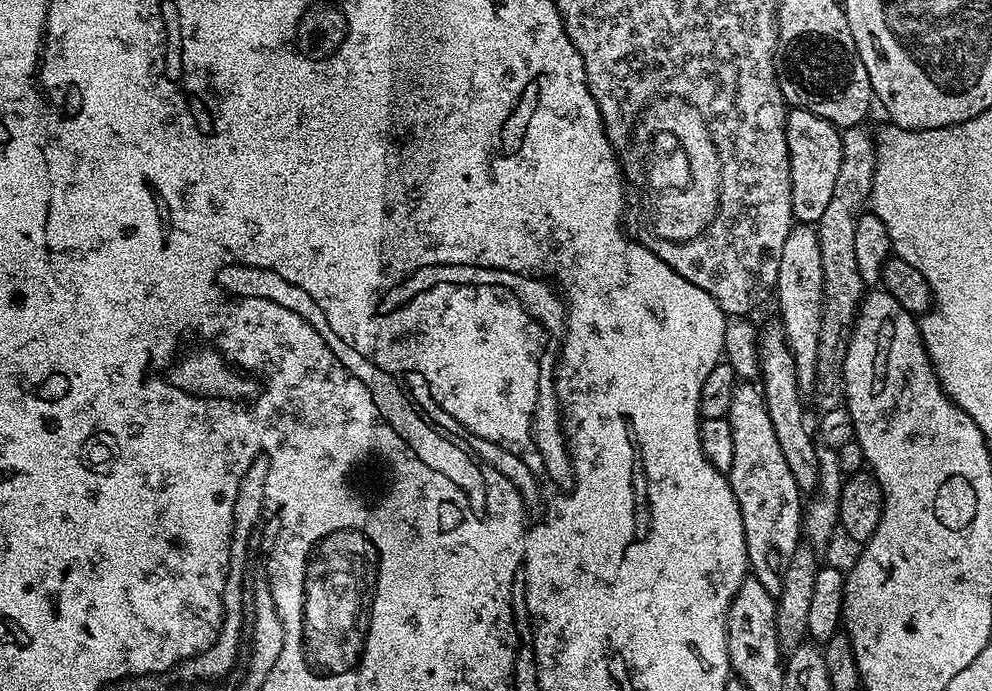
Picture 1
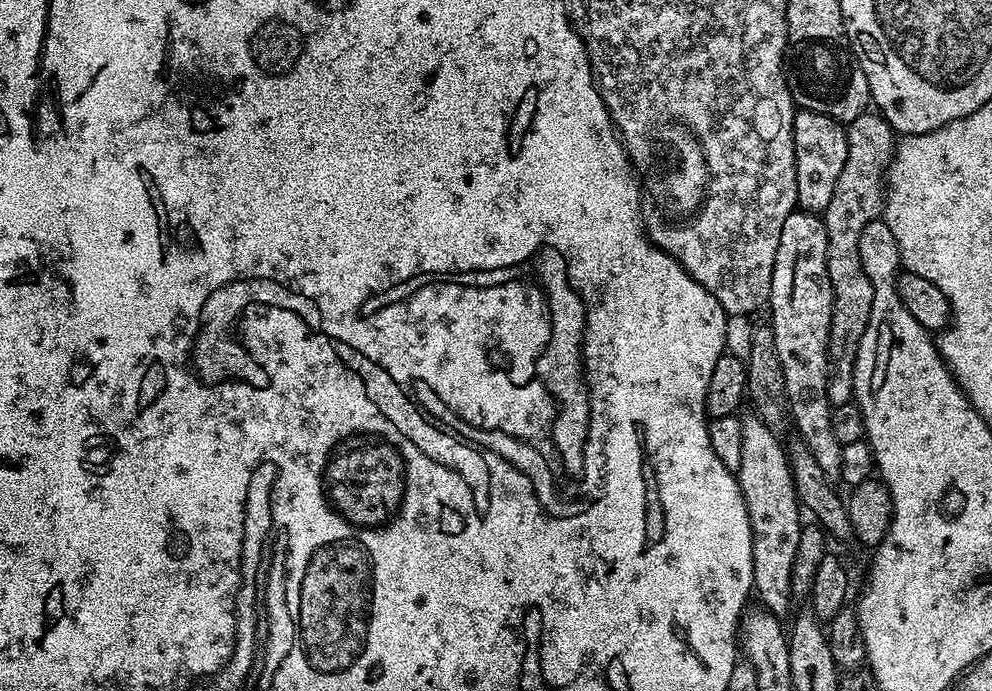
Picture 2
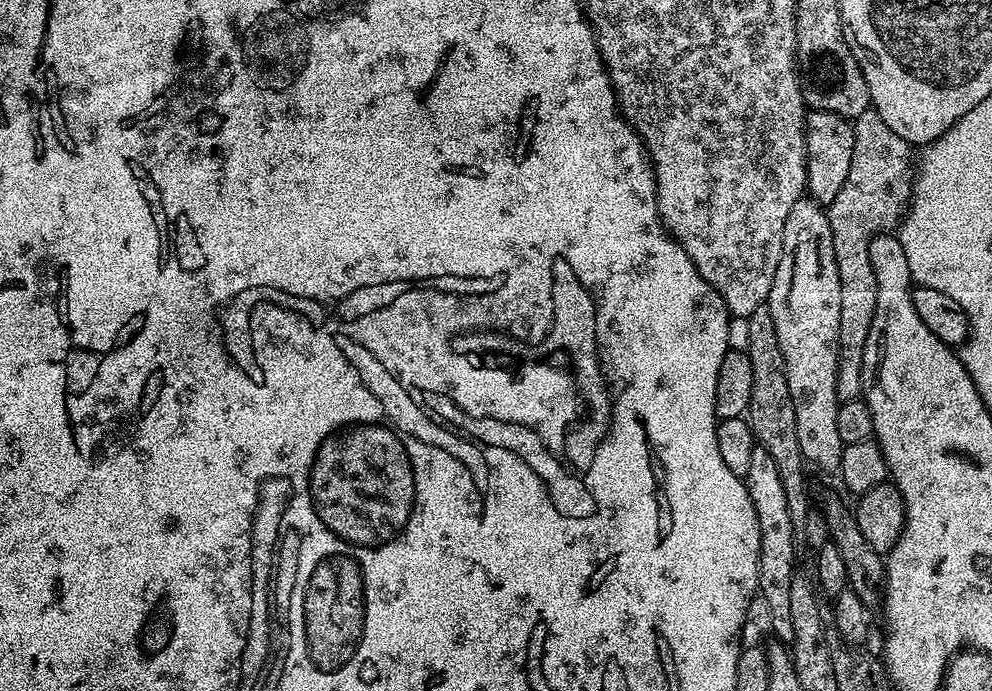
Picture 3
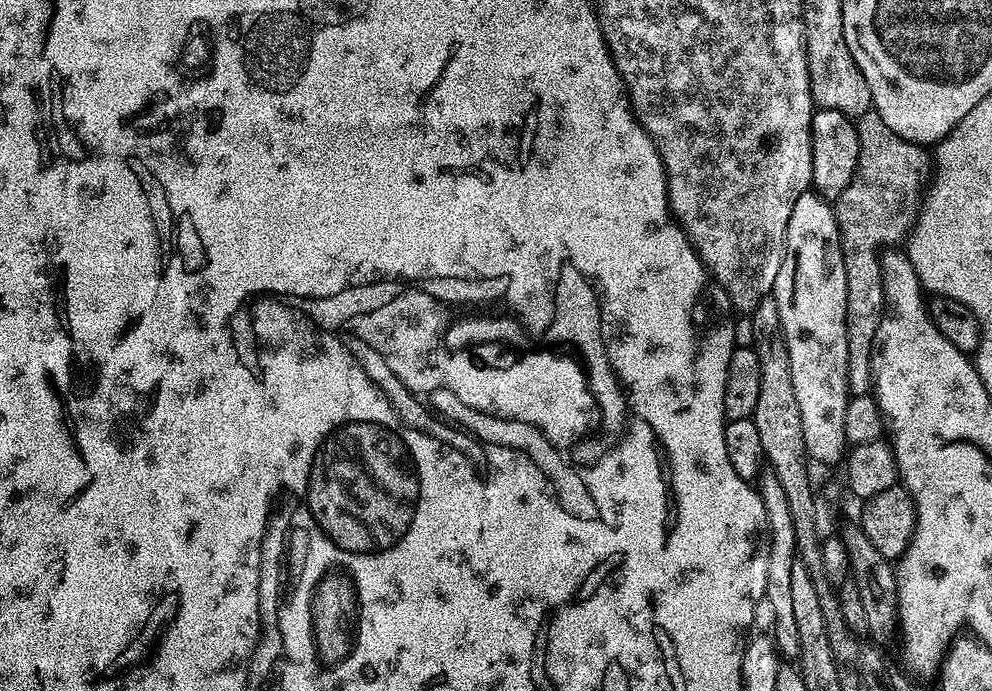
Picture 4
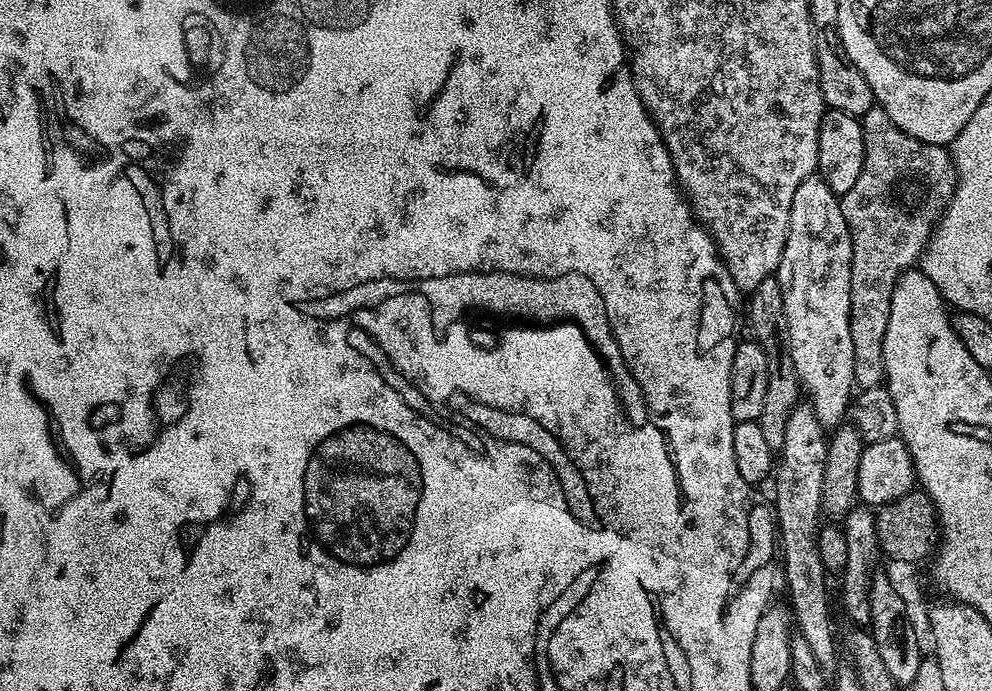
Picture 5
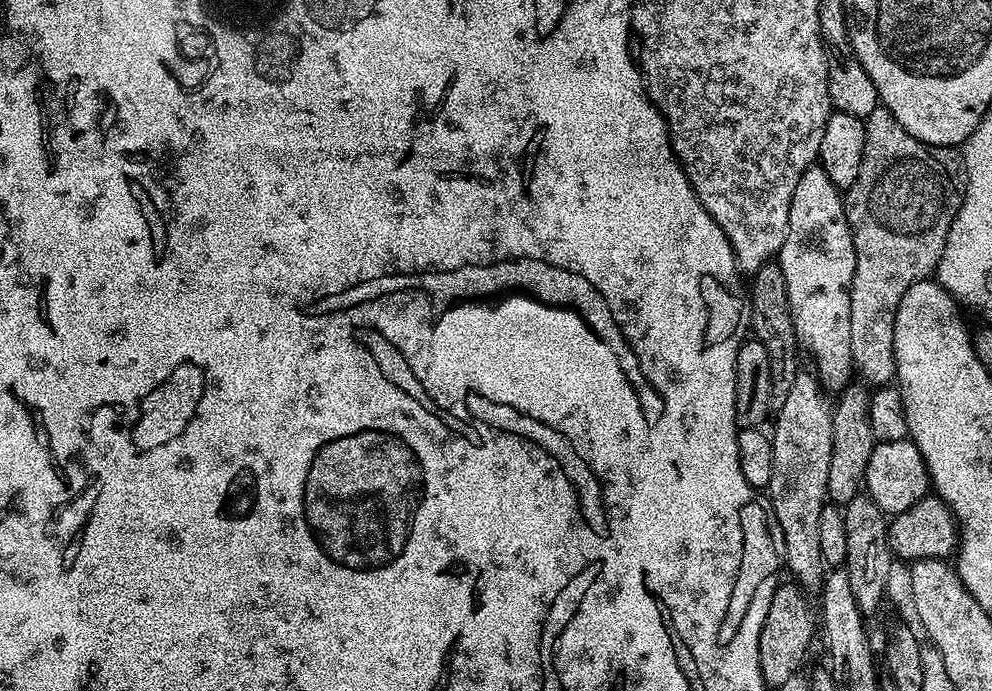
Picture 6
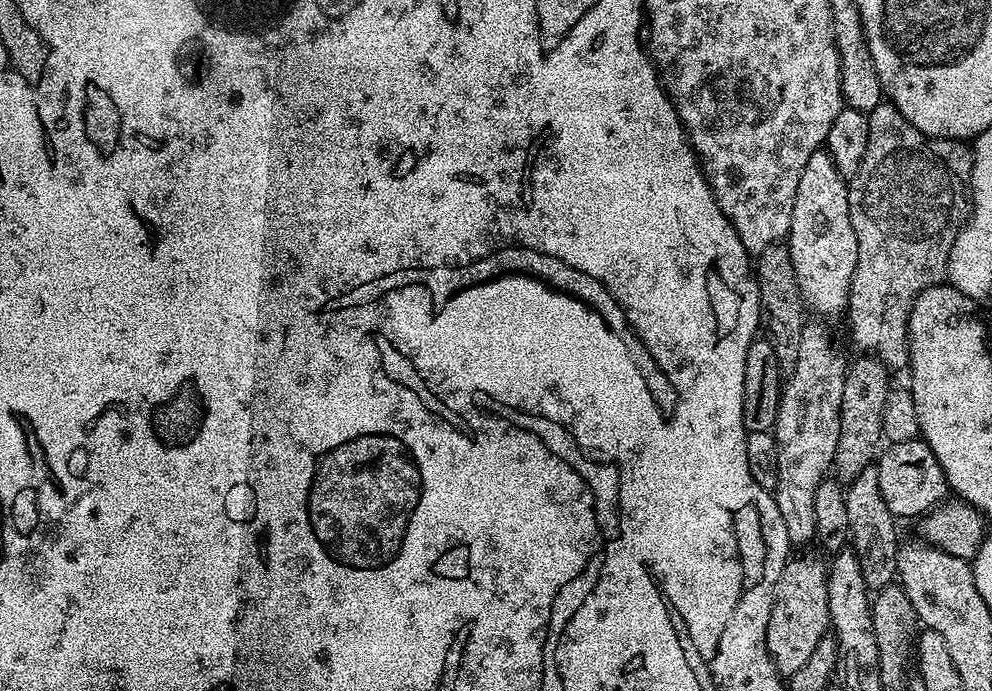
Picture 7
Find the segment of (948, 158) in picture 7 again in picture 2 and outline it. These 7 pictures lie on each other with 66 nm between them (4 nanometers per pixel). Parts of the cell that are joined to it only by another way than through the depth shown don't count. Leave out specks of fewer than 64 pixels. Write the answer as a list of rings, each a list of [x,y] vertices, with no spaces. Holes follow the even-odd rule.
[[[875,110],[858,114],[858,118],[846,125],[848,134],[848,153],[846,166],[842,166],[842,174],[838,174],[838,182],[834,186],[834,194],[830,197],[830,206],[822,214],[826,226],[826,270],[830,270],[830,286],[834,290],[834,310],[830,318],[830,342],[828,343],[828,377],[826,378],[826,398],[833,409],[846,406],[854,400],[854,362],[858,354],[858,342],[862,342],[862,333],[866,330],[866,322],[870,322],[870,302],[874,302],[874,286],[862,266],[862,254],[858,250],[858,240],[862,238],[862,230],[871,220],[881,215],[884,207],[886,177],[892,155],[896,153],[897,133],[885,122],[884,117]]]

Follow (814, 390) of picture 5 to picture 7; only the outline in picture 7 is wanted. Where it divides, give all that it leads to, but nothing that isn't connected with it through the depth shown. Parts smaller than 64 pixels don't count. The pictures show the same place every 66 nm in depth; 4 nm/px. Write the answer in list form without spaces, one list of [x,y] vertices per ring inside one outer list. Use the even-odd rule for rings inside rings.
[[[827,150],[810,154],[806,167],[802,170],[802,178],[798,178],[798,194],[794,198],[794,214],[786,243],[790,250],[790,262],[794,264],[794,274],[800,287],[800,298],[804,301],[805,309],[809,313],[817,312],[820,316],[843,317],[848,306],[850,286],[858,262],[858,238],[850,222],[846,177],[838,174]]]

